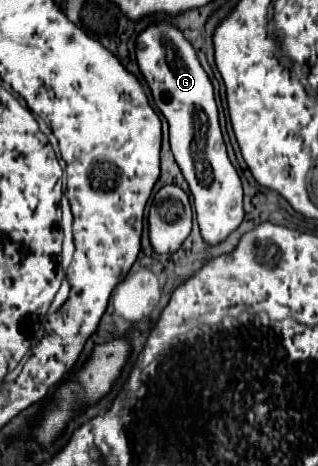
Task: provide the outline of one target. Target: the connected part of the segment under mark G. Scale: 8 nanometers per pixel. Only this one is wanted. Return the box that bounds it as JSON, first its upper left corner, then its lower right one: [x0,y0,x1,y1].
[135,22,243,246]

